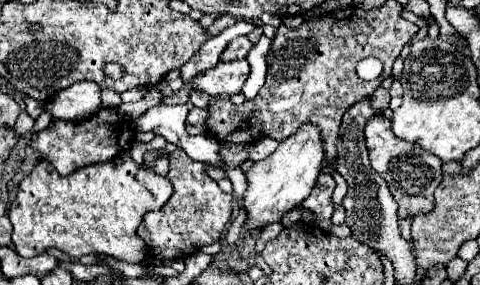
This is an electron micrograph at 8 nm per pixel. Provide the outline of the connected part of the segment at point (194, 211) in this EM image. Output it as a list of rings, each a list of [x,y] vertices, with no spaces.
[[[181,148],[171,154],[167,178],[173,184],[173,194],[163,204],[163,208],[147,212],[143,216],[137,232],[139,238],[145,242],[149,256],[155,256],[157,260],[185,258],[195,254],[201,246],[221,240],[221,234],[231,220],[233,196],[225,194],[217,186],[217,182],[207,174],[207,168],[207,164],[191,160]]]

